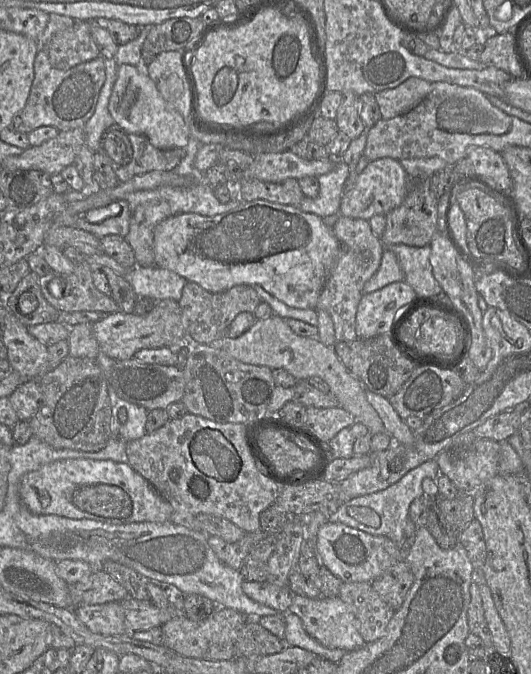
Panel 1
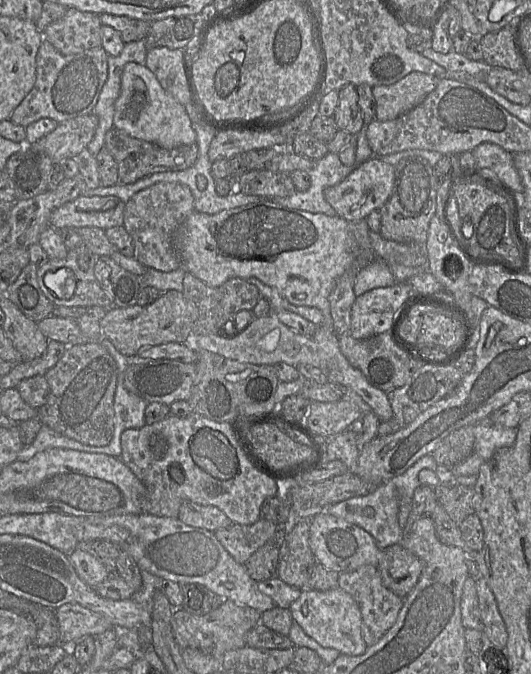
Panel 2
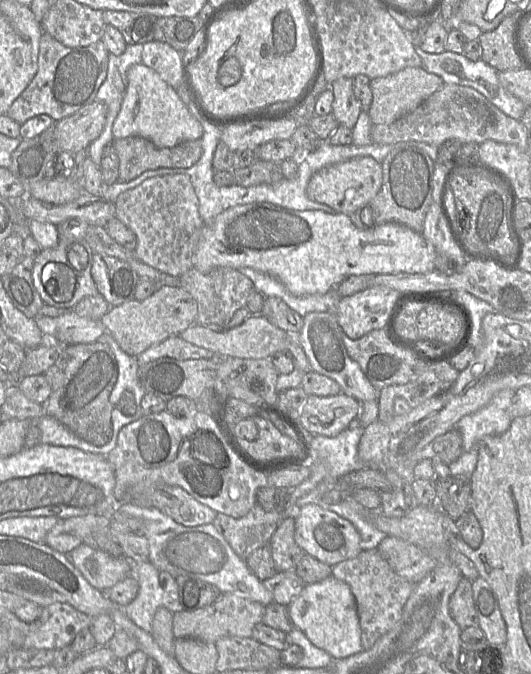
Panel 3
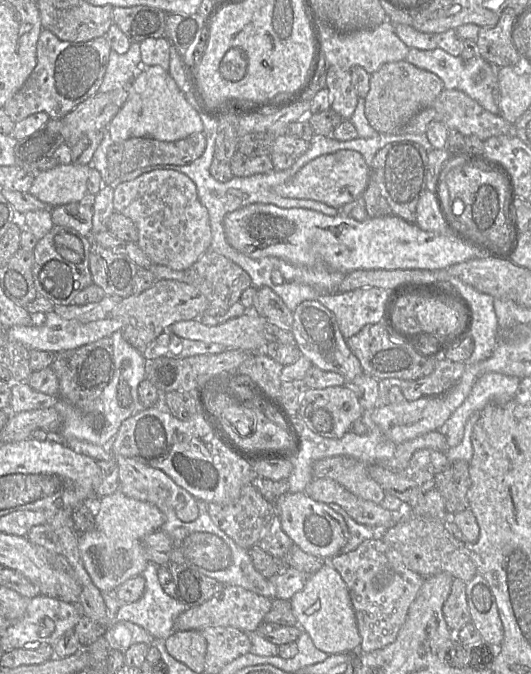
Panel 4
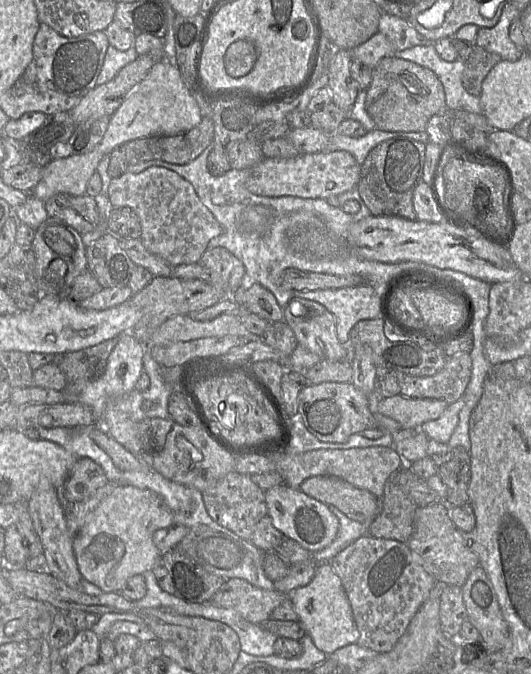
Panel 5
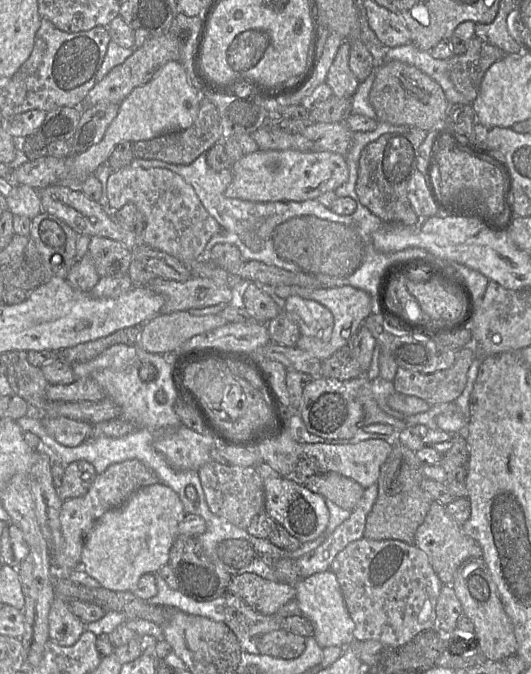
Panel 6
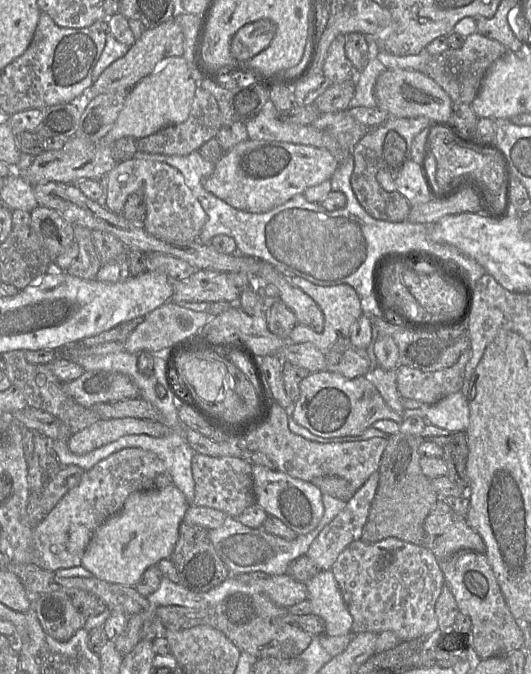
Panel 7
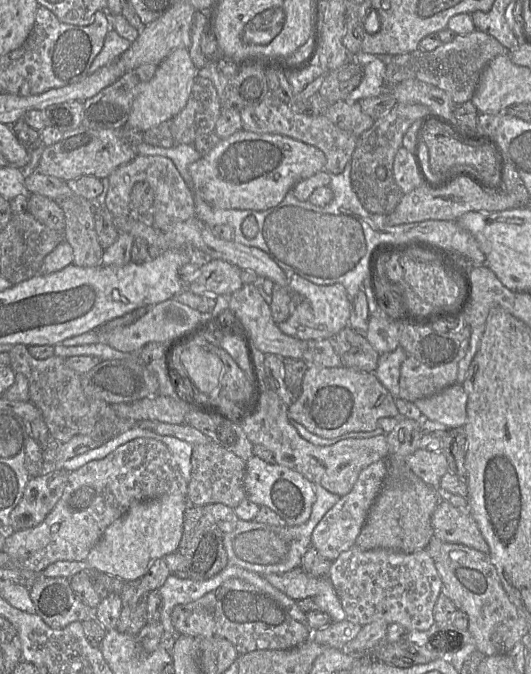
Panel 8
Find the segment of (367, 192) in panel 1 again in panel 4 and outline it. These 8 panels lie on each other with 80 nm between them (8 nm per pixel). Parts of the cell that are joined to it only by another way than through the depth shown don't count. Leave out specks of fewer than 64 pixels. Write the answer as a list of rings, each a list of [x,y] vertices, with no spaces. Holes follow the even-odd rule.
[[[339,150],[310,161],[286,183],[275,187],[274,192],[283,198],[314,200],[340,209],[343,205],[362,196],[369,177],[370,167],[360,153],[352,150]]]

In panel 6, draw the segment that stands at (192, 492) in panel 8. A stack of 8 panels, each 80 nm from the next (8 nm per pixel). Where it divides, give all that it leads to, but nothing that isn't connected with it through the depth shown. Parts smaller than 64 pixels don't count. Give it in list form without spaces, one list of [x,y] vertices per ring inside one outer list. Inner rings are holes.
[[[214,460],[197,470],[200,483],[210,511],[238,528],[246,530],[252,518],[264,509],[263,480],[255,467],[224,465]]]

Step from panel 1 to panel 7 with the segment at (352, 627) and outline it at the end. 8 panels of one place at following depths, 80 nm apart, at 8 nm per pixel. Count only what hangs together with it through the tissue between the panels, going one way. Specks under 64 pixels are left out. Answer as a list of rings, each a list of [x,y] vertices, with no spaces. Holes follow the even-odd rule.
[[[319,571],[305,584],[312,614],[320,616],[325,622],[324,633],[329,636],[350,634],[353,618],[345,605],[332,571]]]

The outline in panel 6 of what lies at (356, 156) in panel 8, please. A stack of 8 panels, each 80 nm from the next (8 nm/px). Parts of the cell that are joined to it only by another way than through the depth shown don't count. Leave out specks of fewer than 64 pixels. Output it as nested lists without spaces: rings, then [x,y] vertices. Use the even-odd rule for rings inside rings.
[[[415,127],[409,131],[385,133],[361,152],[356,194],[360,203],[387,225],[417,225],[420,222],[407,198],[407,186],[417,170],[419,147],[427,133]]]

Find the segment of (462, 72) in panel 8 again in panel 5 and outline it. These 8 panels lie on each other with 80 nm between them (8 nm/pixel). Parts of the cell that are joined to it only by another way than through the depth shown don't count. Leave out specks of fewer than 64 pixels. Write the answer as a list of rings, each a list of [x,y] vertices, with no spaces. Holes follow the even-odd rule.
[[[474,45],[472,54],[465,61],[462,75],[464,89],[473,96],[480,96],[484,79],[500,61],[502,59],[499,55]]]

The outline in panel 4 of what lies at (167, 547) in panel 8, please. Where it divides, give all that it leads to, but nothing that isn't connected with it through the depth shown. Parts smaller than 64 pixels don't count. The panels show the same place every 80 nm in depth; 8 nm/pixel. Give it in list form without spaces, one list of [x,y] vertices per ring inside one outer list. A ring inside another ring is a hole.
[[[120,489],[113,494],[99,498],[99,509],[95,515],[94,527],[78,534],[78,550],[83,566],[94,585],[102,593],[113,593],[126,580],[141,575],[149,561],[144,555],[142,540],[165,522],[164,514],[154,504],[126,496]]]

